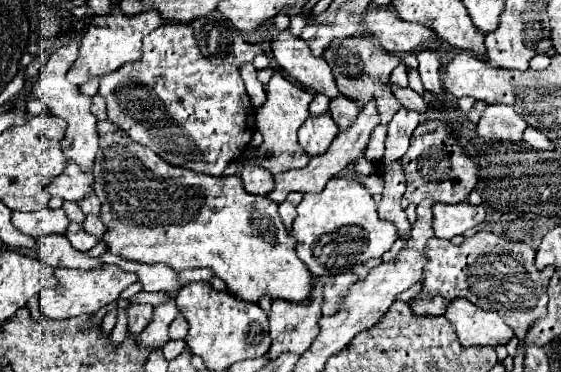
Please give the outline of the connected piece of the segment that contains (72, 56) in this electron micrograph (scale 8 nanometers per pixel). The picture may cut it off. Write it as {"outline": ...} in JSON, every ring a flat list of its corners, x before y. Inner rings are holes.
{"outline":[[78,34,68,36,66,42,48,58,48,62,42,66,42,70,38,74,36,98,46,104,46,108,50,110,50,114,54,114,58,118,64,118,68,122,68,130,66,130,66,136,62,140,62,152,64,152,66,158,74,160,82,170,90,172,92,164,94,164,94,156,98,152,98,120,90,112,92,98,84,96,78,90,78,86,74,86,74,84,70,84,66,80,68,68,78,58,78,46,80,46,80,36]]}

